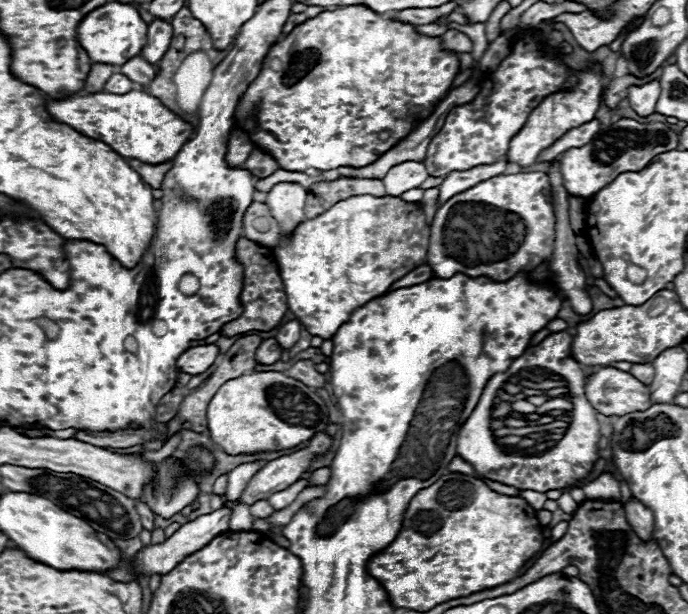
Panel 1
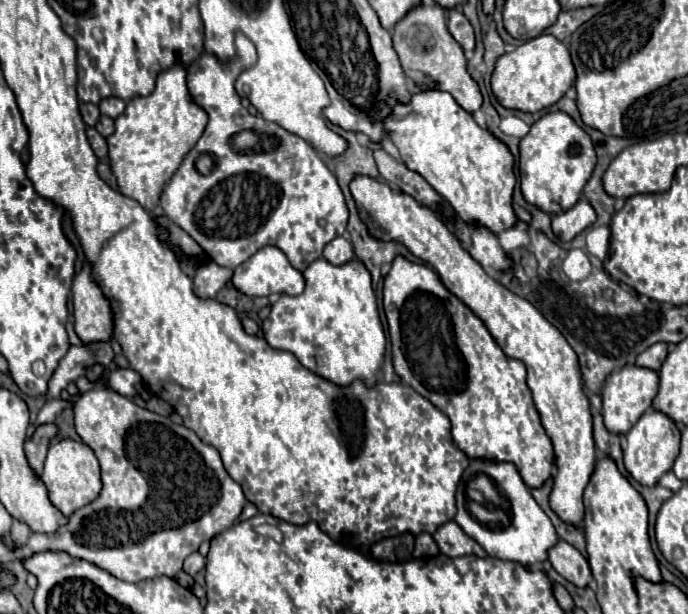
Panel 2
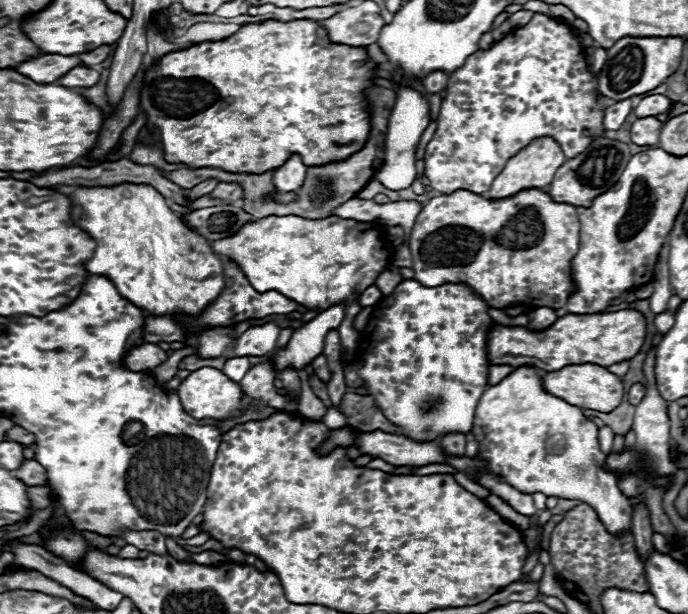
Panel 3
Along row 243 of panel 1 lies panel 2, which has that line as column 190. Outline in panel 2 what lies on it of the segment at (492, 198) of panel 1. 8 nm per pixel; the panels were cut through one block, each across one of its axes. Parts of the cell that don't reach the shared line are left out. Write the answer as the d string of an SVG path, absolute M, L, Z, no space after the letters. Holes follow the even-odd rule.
M102 364L86 368L84 376L92 382L92 388L74 402L74 424L82 442L94 450L100 462L102 492L92 504L86 504L70 516L70 522L60 528L60 536L32 534L24 544L24 552L40 552L44 548L64 550L126 582L156 576L174 578L182 570L186 556L196 552L204 540L212 540L216 534L234 526L246 504L242 488L224 470L216 448L204 444L190 428L178 426L170 418L154 414L130 398L112 392Z

